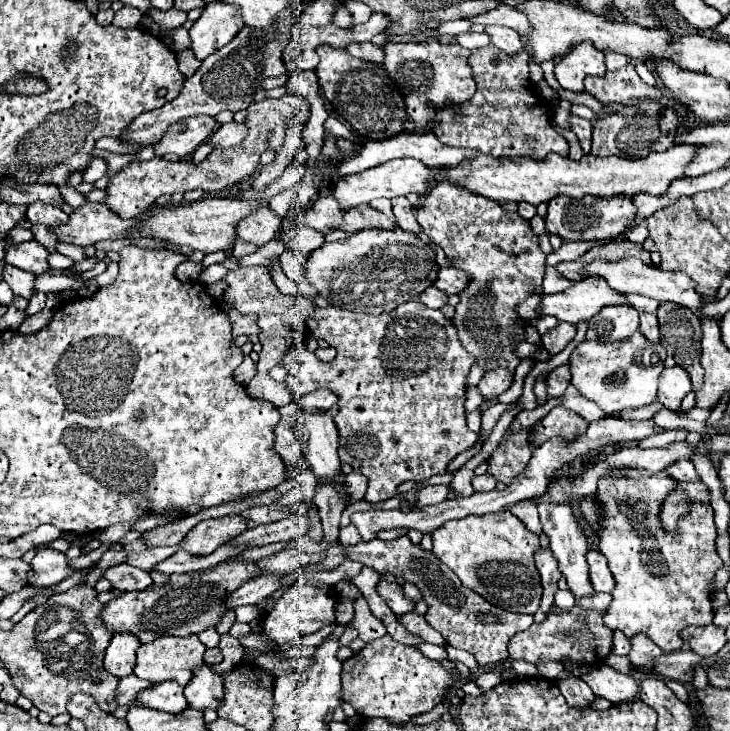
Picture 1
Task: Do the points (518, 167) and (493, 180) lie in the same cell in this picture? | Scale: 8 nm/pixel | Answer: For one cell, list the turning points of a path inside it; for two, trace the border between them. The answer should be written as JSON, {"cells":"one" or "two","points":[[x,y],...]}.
{"cells":"one","points":[[505,173]]}

